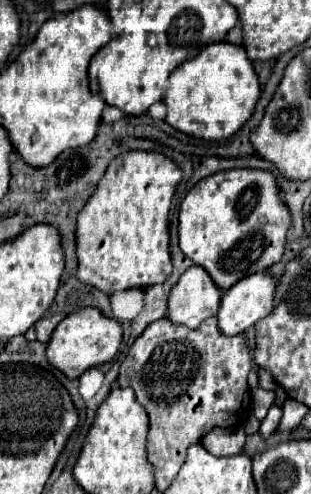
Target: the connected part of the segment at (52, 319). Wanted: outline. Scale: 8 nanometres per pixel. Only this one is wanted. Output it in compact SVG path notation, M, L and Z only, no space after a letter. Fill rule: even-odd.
M54 313L54 315L48 315L48 317L40 319L40 321L36 323L38 341L42 341L42 343L50 341L50 337L52 337L52 331L56 329L56 325L58 325L58 323L60 323L64 317L66 317L64 313Z

